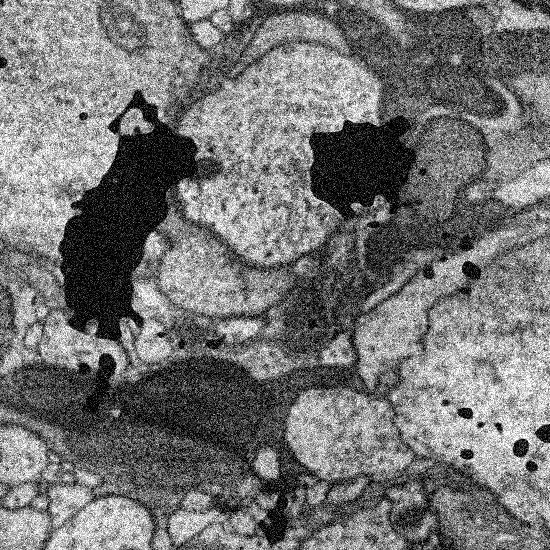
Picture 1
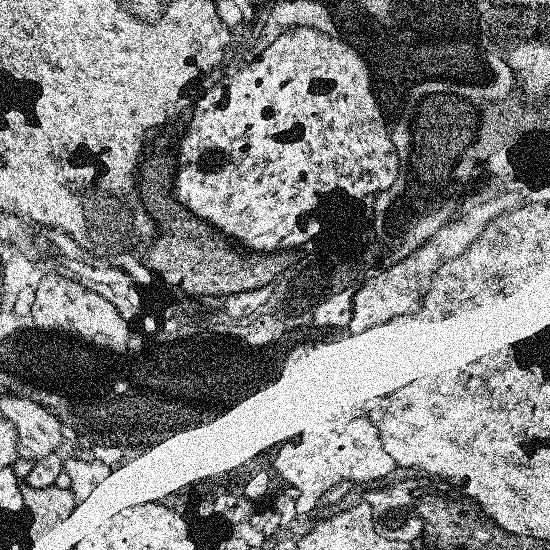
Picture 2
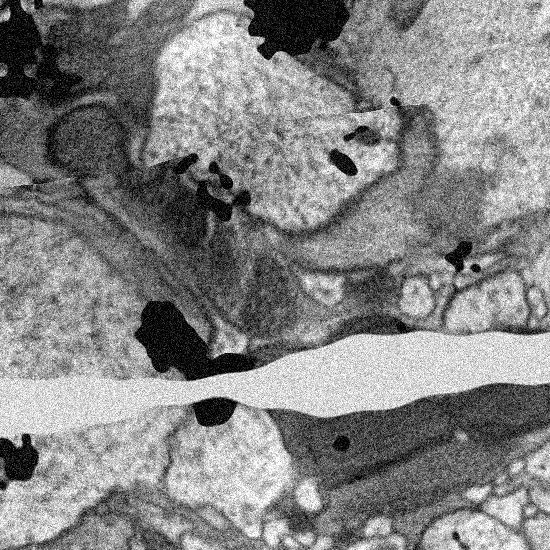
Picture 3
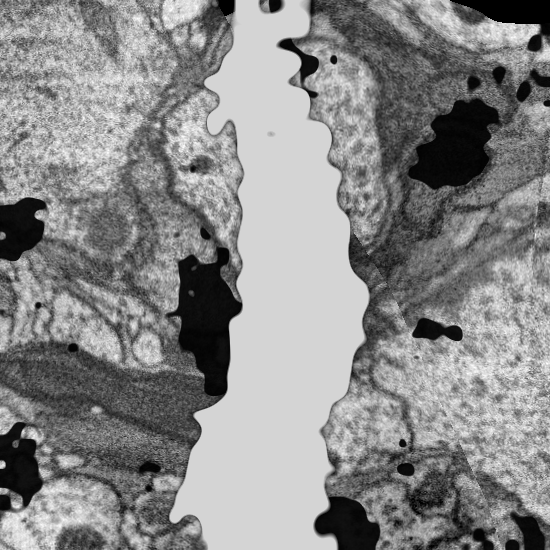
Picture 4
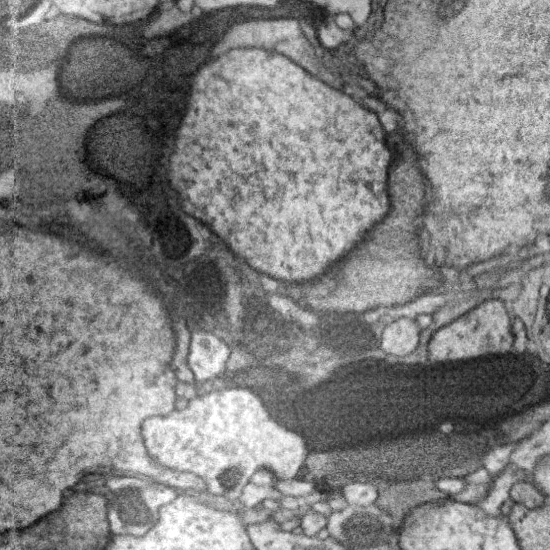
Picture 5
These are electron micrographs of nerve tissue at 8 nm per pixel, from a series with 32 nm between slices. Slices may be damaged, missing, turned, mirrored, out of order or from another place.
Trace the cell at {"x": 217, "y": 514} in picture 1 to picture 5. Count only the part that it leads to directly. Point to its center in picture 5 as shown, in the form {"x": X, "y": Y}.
{"x": 366, "y": 531}

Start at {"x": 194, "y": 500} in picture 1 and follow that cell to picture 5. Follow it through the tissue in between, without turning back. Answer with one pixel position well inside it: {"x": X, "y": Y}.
{"x": 363, "y": 494}

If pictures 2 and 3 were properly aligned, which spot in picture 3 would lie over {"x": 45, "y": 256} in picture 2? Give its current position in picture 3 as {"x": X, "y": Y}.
{"x": 517, "y": 254}

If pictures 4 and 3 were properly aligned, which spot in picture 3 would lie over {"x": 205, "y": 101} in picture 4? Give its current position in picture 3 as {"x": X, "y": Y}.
{"x": 310, "y": 82}

